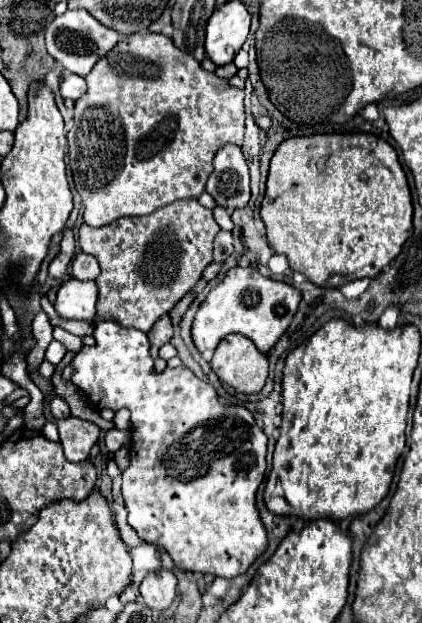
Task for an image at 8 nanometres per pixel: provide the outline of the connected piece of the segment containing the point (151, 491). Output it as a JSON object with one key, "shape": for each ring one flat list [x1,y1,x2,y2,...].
{"shape":[[98,321,94,339,94,347,84,345,72,359,72,383,86,393,96,409,118,411,126,407,132,413,130,465,122,473,128,523,142,541,166,549,174,565,182,571,212,573,226,579,244,575,268,545,266,529,256,509,256,491,266,473,264,431,246,407,220,405,214,387,198,379,188,367,166,367,162,373,156,373,146,333,124,329,114,321]]}

